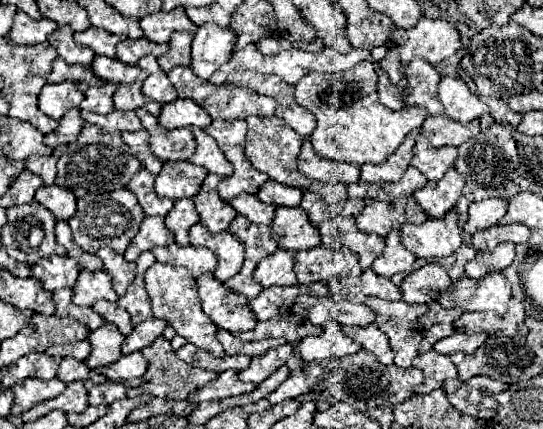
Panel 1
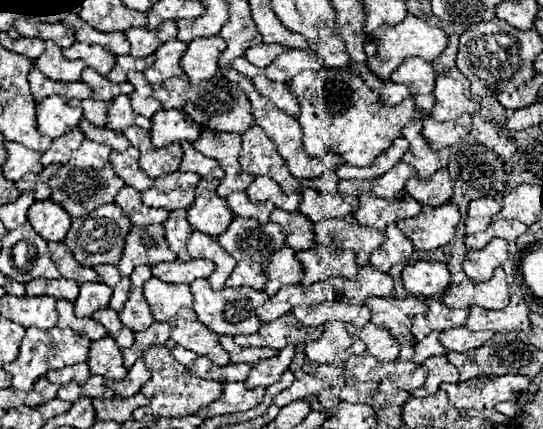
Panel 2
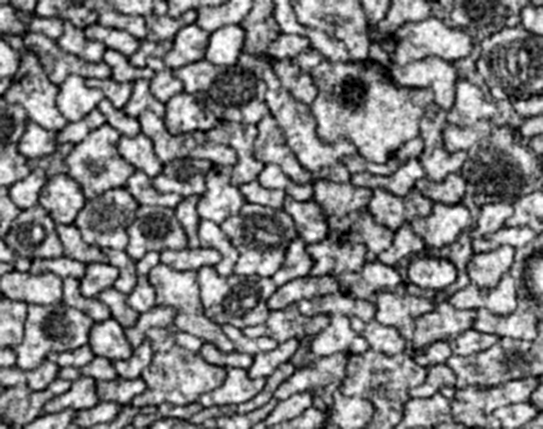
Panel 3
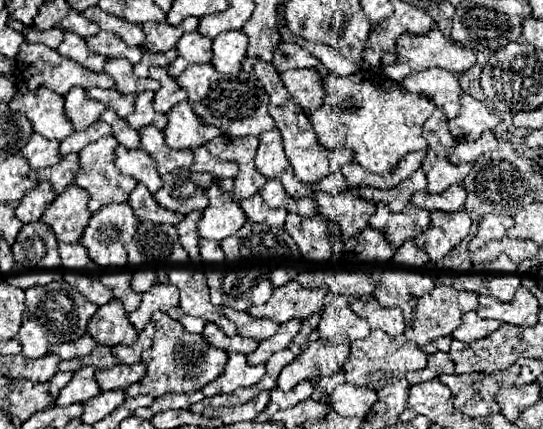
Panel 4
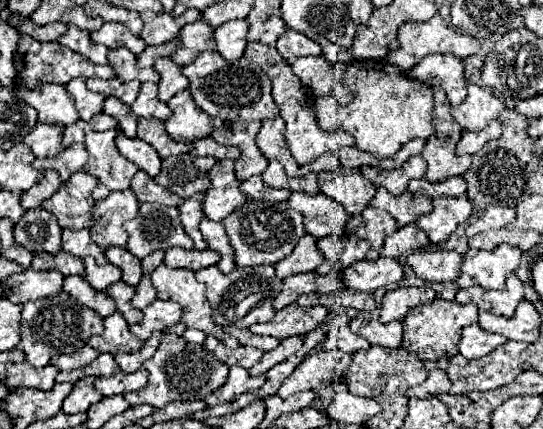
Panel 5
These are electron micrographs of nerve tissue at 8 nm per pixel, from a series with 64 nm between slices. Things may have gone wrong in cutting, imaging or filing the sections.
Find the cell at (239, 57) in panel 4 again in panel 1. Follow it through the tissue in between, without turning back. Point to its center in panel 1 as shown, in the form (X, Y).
(213, 46)

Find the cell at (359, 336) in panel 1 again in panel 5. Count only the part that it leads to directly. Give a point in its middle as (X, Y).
(391, 334)

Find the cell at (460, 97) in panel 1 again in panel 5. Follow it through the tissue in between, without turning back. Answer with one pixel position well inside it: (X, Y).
(481, 106)

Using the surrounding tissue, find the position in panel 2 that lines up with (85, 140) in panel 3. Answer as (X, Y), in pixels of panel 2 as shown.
(73, 159)

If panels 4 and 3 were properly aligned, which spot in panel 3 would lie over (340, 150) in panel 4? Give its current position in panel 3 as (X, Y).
(340, 137)

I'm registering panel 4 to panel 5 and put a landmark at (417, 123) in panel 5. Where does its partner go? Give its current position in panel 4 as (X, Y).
(417, 135)

